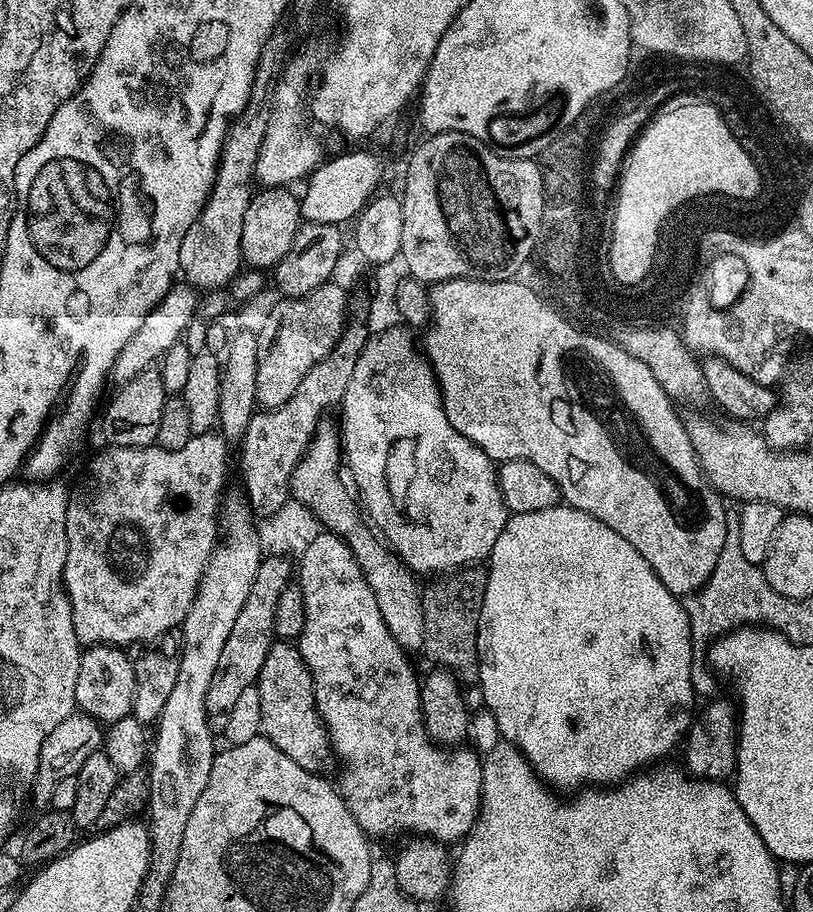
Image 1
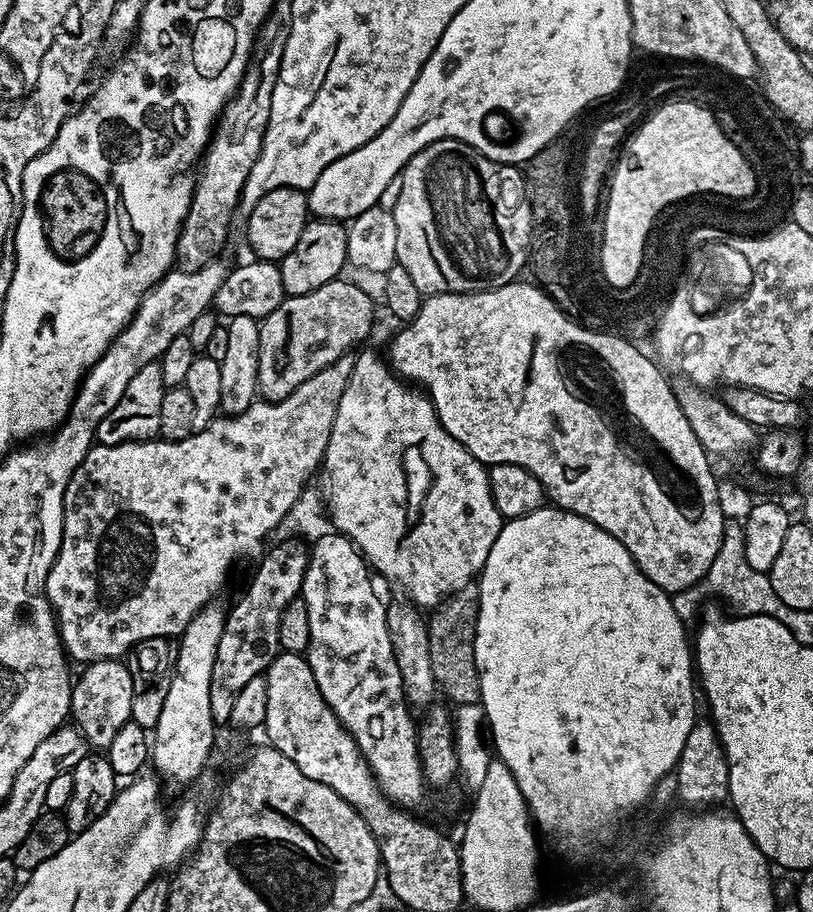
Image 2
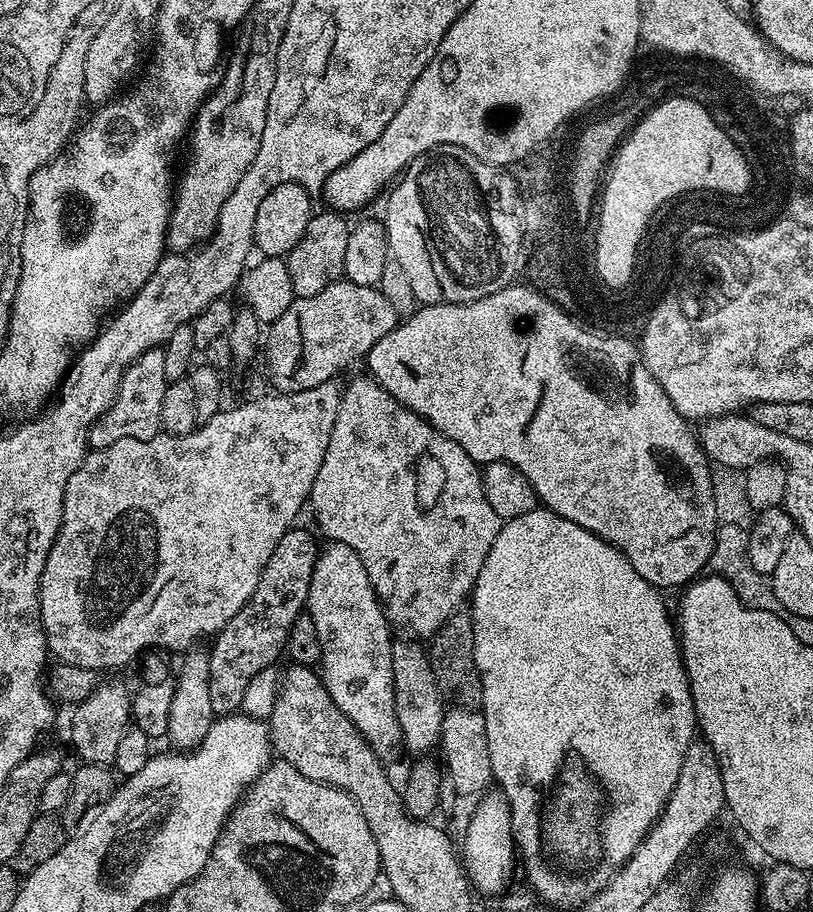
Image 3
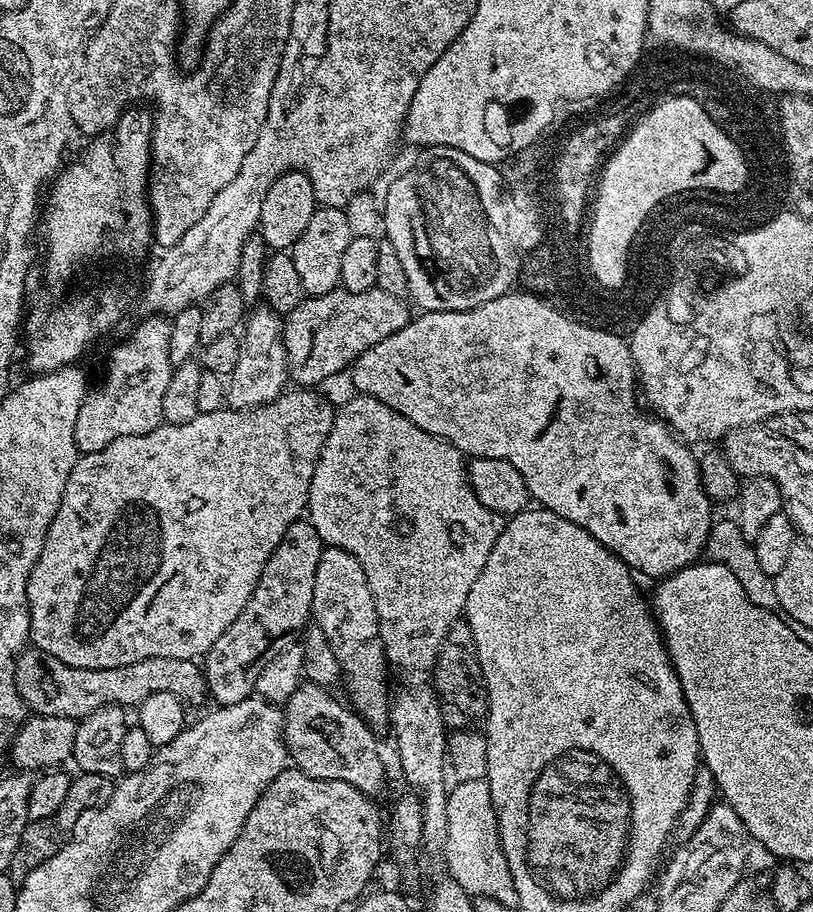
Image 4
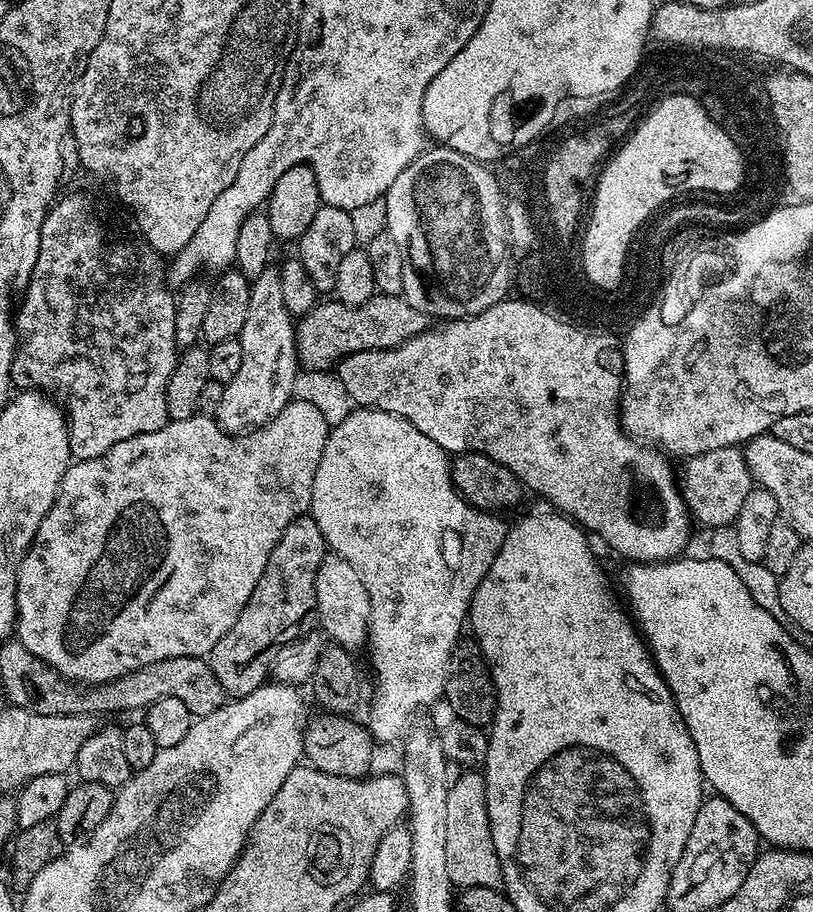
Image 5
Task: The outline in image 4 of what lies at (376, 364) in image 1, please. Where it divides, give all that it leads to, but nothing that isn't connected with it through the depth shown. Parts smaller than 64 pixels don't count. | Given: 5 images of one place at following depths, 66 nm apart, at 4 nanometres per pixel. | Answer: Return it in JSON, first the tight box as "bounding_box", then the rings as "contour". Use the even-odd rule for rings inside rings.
{"bounding_box":[306,394,506,672],"contour":[[[363,394],[353,395],[353,400],[344,404],[344,409],[335,413],[332,429],[322,446],[322,454],[318,458],[318,466],[314,470],[314,478],[310,482],[310,494],[308,495],[308,507],[306,519],[318,530],[318,538],[323,540],[329,548],[344,548],[362,566],[366,574],[366,582],[370,586],[370,594],[374,598],[374,606],[378,610],[380,619],[380,637],[384,643],[384,653],[389,665],[393,669],[405,668],[408,672],[424,672],[432,670],[439,658],[440,648],[443,646],[447,635],[463,617],[466,598],[470,594],[470,586],[482,574],[482,566],[486,566],[486,558],[490,558],[490,550],[494,550],[494,542],[498,542],[498,534],[502,534],[506,523],[505,517],[494,514],[494,510],[486,510],[482,502],[474,494],[474,490],[468,481],[468,470],[465,457],[452,444],[437,436],[426,434],[414,422],[402,418],[390,406],[378,402],[378,398],[370,398]]]}

